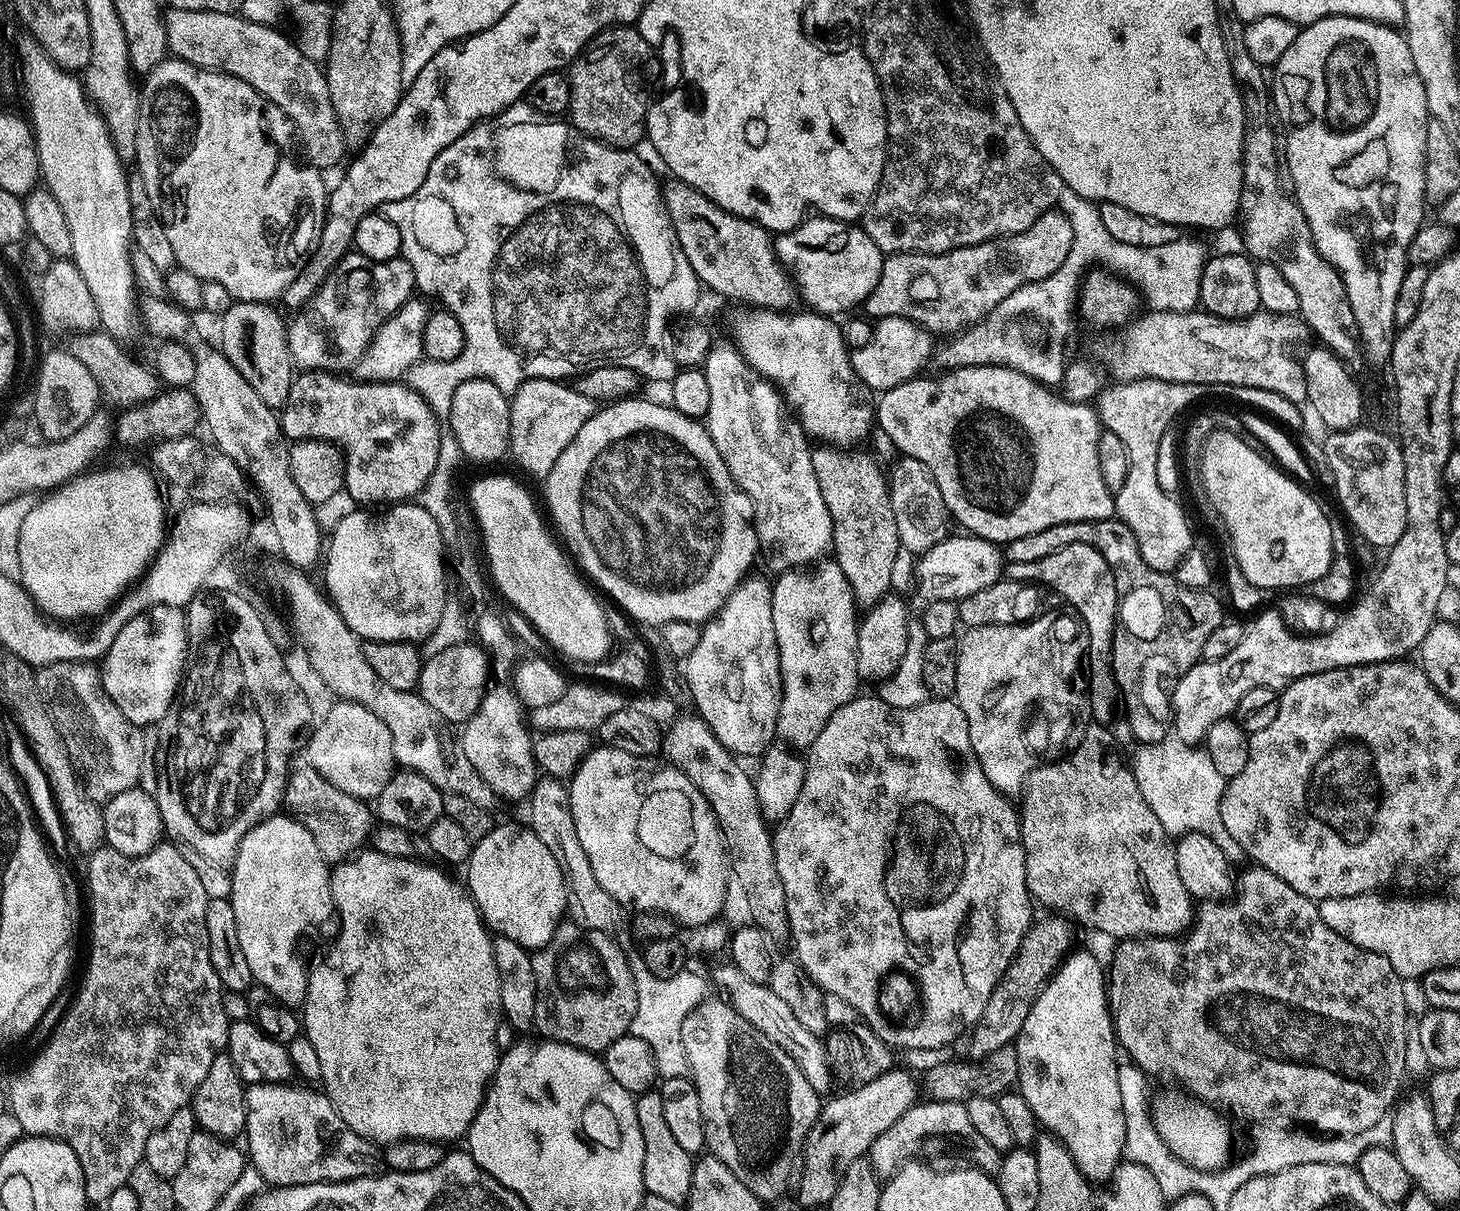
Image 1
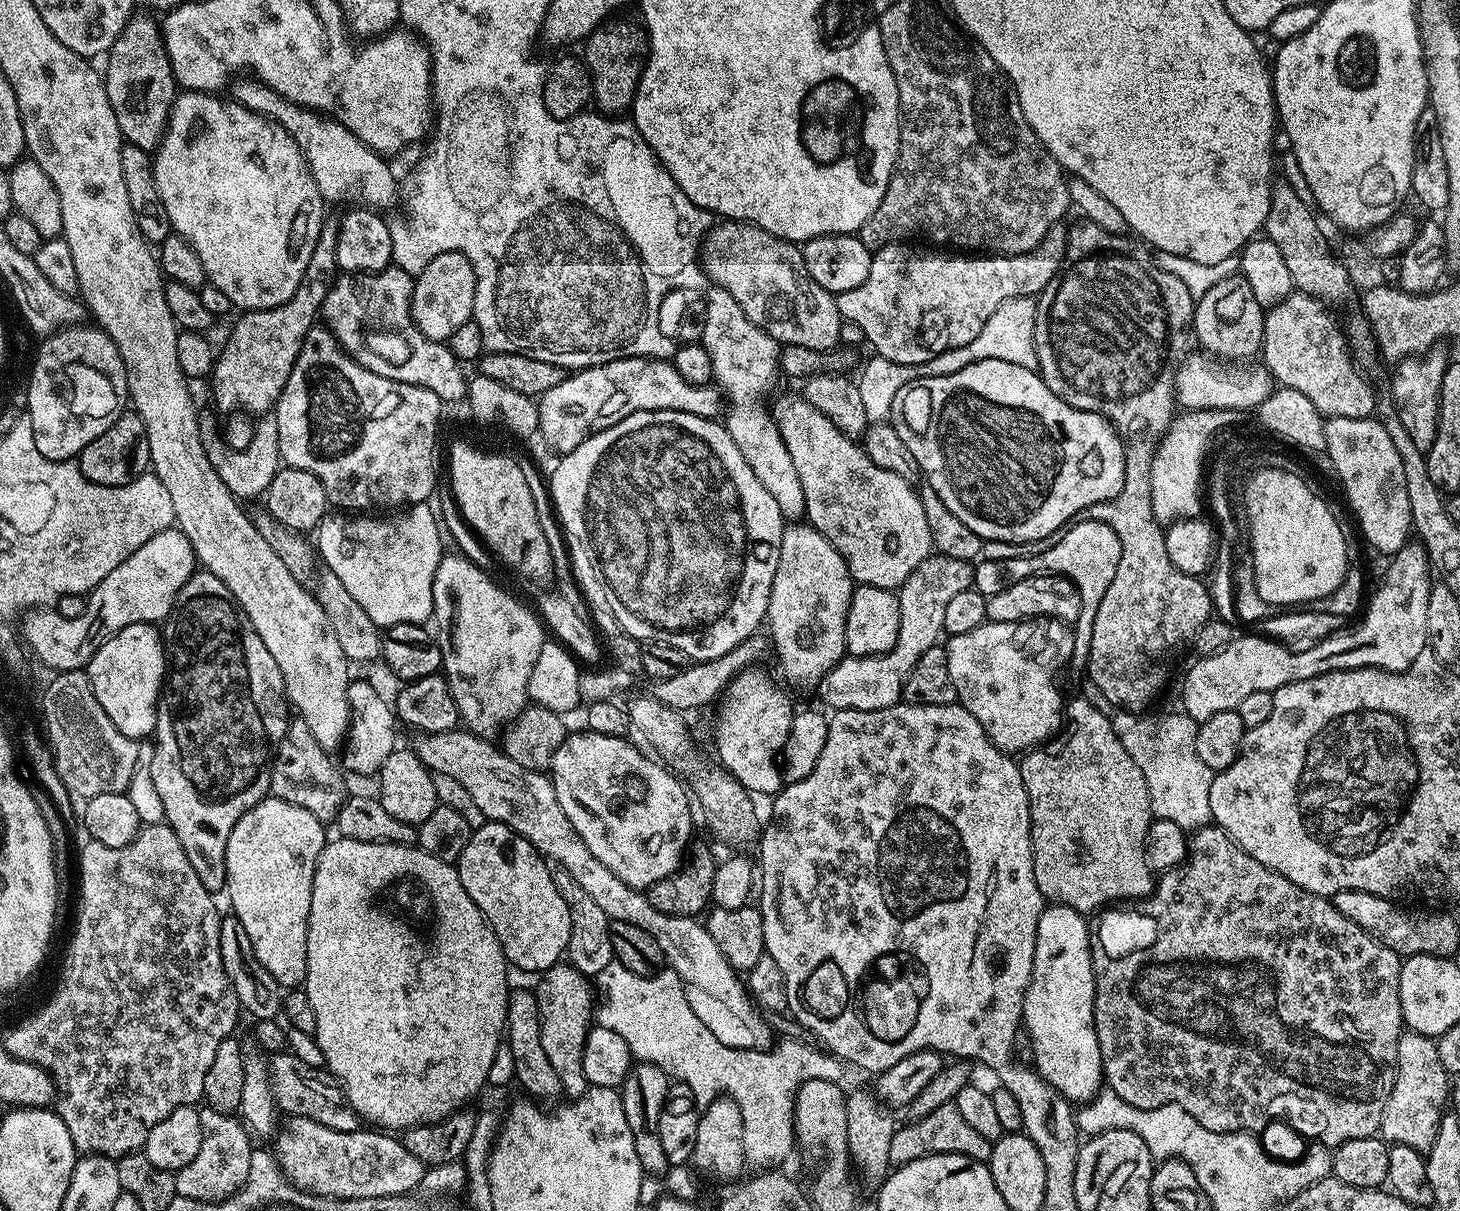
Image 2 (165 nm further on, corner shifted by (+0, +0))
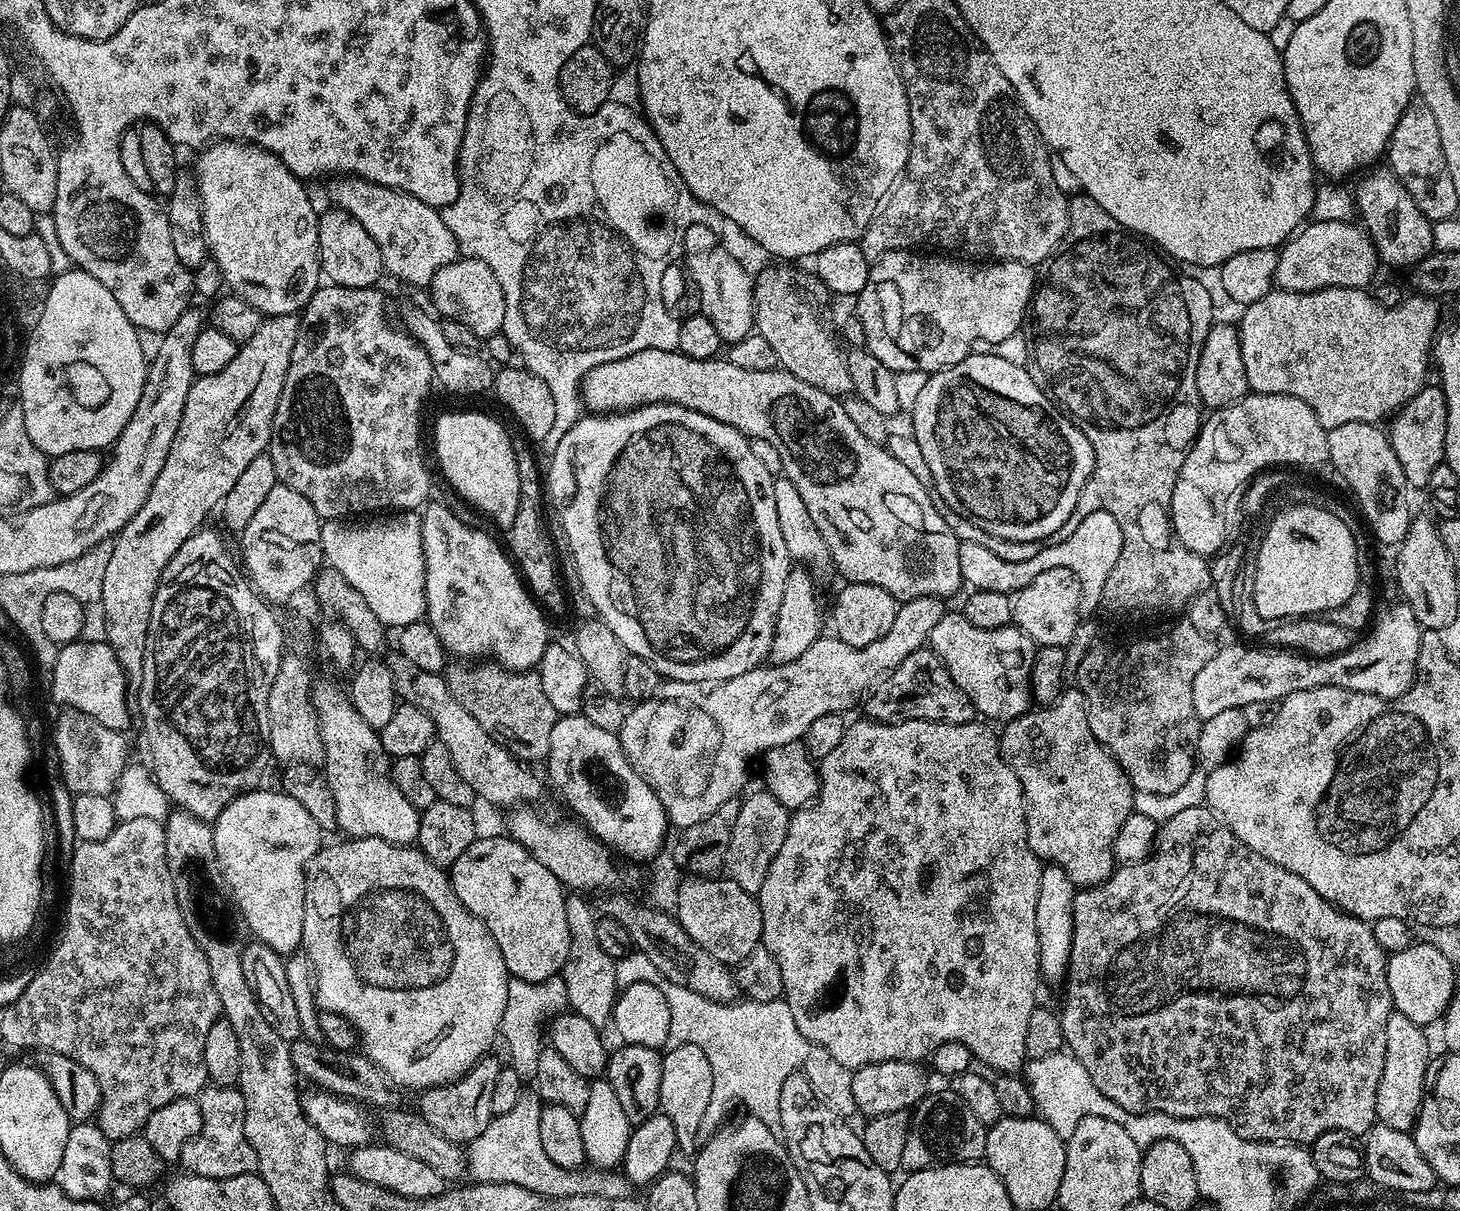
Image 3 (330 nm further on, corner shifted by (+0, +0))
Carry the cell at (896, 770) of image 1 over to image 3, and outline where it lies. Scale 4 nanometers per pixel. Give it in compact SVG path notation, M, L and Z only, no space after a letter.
M859 718L845 727L842 734L842 742L830 750L830 754L819 757L818 771L820 773L820 792L815 800L807 808L798 808L791 813L789 828L786 830L785 842L778 854L770 862L769 872L765 881L762 882L758 893L760 909L762 910L762 926L764 935L762 937L763 947L774 954L778 966L782 970L782 982L784 983L783 999L788 1001L788 1006L794 1014L794 1022L798 1022L798 1030L812 1044L822 1046L834 1058L834 1062L842 1062L842 1066L850 1069L858 1069L867 1064L877 1064L887 1060L915 1060L917 1062L931 1057L938 1046L946 1042L962 1042L972 1052L977 1061L989 1064L1000 1074L1016 1074L1026 1064L1026 1028L1031 1012L1038 1007L1036 1000L1036 987L1041 987L1042 977L1040 974L1040 951L1038 950L1038 930L1036 929L1036 915L1038 914L1038 882L1040 881L1040 870L1042 862L1030 850L1028 835L1026 834L1026 814L1024 813L1024 795L1022 786L1010 770L1008 763L1000 753L1000 741L995 731L987 728L984 722L971 720L965 724L947 724L946 722L934 722L933 720L907 720L901 724L879 724L876 720Z

